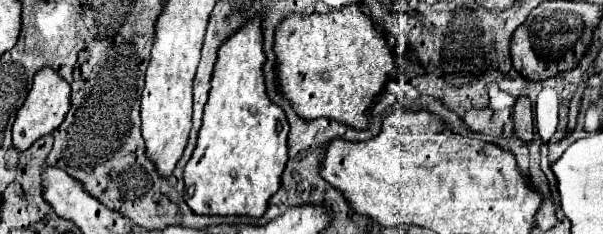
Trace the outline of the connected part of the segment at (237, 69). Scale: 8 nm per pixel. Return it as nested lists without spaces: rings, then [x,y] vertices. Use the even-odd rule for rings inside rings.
[[[255,16],[251,20],[247,20],[241,28],[237,28],[221,46],[217,52],[217,62],[213,68],[213,78],[211,78],[211,92],[209,92],[209,100],[205,104],[203,110],[203,126],[199,130],[199,138],[197,138],[197,146],[193,150],[191,160],[185,166],[185,188],[193,188],[193,194],[185,196],[187,206],[195,212],[195,214],[247,214],[247,216],[261,216],[267,210],[269,198],[279,190],[281,186],[281,174],[287,162],[287,132],[289,132],[289,124],[285,118],[285,112],[273,104],[267,96],[267,88],[265,88],[265,76],[263,76],[263,66],[265,66],[265,52],[263,52],[263,18]]]

